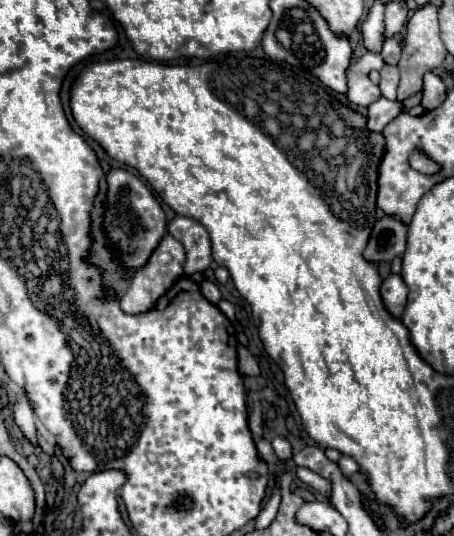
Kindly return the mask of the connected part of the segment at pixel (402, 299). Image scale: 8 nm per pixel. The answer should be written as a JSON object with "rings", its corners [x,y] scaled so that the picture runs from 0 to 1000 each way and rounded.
{"rings":[[[857,513],[839,532],[839,554],[848,565],[848,576],[879,595],[888,584],[888,573],[896,565],[896,532],[888,528],[883,513]]]}

